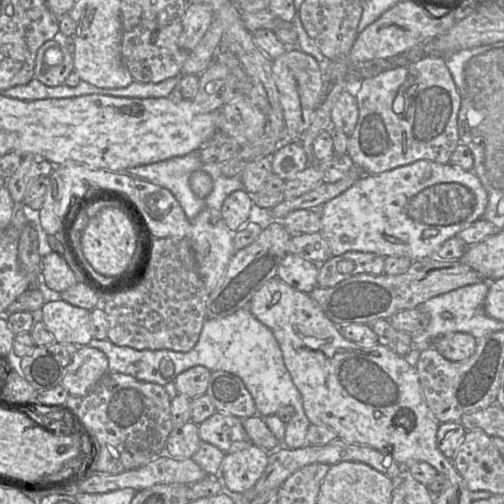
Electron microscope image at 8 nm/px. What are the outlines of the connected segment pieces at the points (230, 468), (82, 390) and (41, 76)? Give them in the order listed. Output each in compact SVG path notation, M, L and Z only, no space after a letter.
M253 443L234 452L227 452L218 475L224 491L231 495L241 495L252 490L267 467L268 459L269 453Z
M81 346L65 368L61 385L73 396L87 395L109 370L104 352L91 346Z
M54 39L45 42L37 51L34 78L48 87L64 84L74 69L73 55Z

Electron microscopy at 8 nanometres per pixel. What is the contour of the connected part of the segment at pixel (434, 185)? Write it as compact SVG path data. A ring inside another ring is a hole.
M418 160L380 174L365 174L350 188L320 207L321 230L332 256L349 251L371 252L384 257L408 257L412 261L436 256L441 245L481 219L488 204L488 194L473 171L450 163Z

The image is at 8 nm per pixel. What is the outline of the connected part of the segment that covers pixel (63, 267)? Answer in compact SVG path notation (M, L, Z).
M51 251L42 258L42 287L46 291L62 293L77 282L74 272L61 255Z

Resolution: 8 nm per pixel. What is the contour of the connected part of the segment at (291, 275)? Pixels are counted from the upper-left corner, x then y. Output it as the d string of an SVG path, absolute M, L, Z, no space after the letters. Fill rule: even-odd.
M287 254L280 263L277 277L292 288L310 294L318 286L319 265L299 255Z

